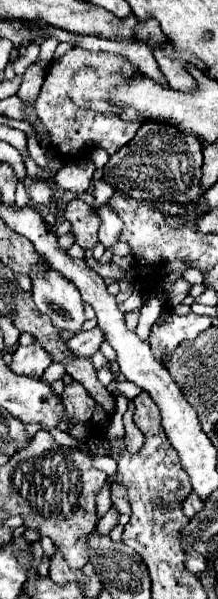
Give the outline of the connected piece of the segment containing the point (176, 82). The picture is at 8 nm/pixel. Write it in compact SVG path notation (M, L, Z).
M152 49L152 53L154 53L154 57L160 65L160 71L164 73L164 77L172 89L194 89L194 79L186 73L184 63L170 61L170 57L166 57L160 49Z

